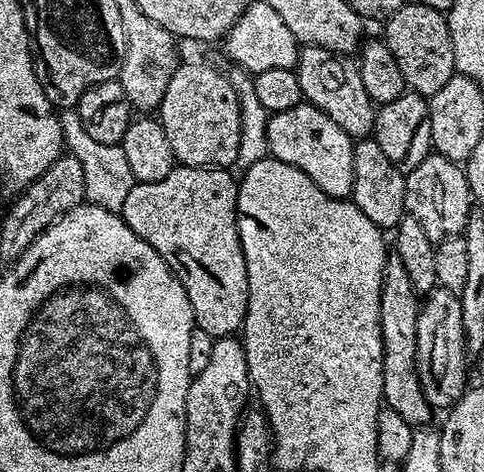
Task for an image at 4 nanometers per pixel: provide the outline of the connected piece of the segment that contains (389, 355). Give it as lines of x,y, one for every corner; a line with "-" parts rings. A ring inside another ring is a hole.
389,255
384,267
384,286
380,303
380,329
384,343
384,404
398,410
406,422
413,426
424,426
429,423
432,408
428,405
428,396
420,385
420,376
416,373
416,339
421,339
422,329
418,326
418,318
422,307
421,297
406,274
406,266
402,266
402,258

